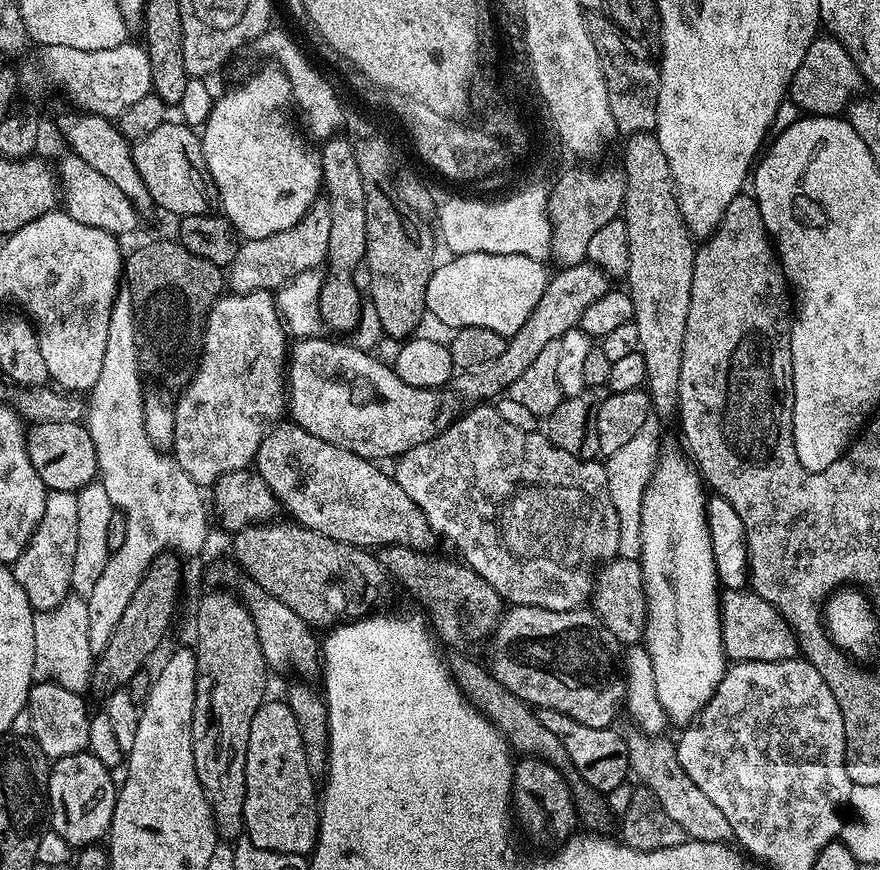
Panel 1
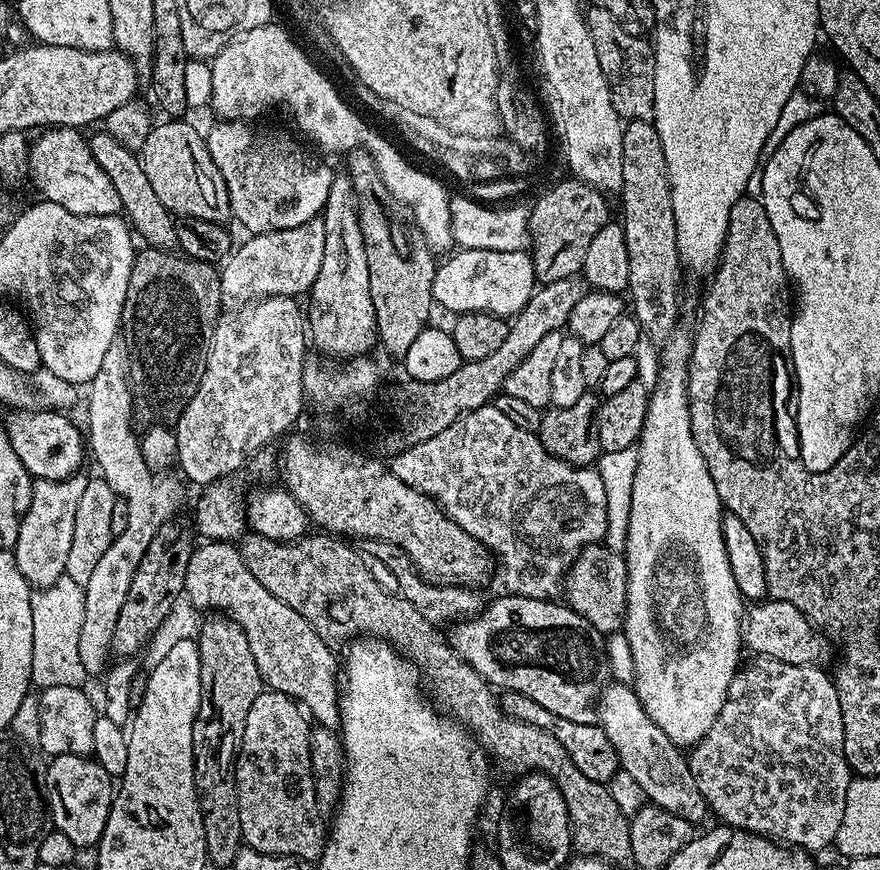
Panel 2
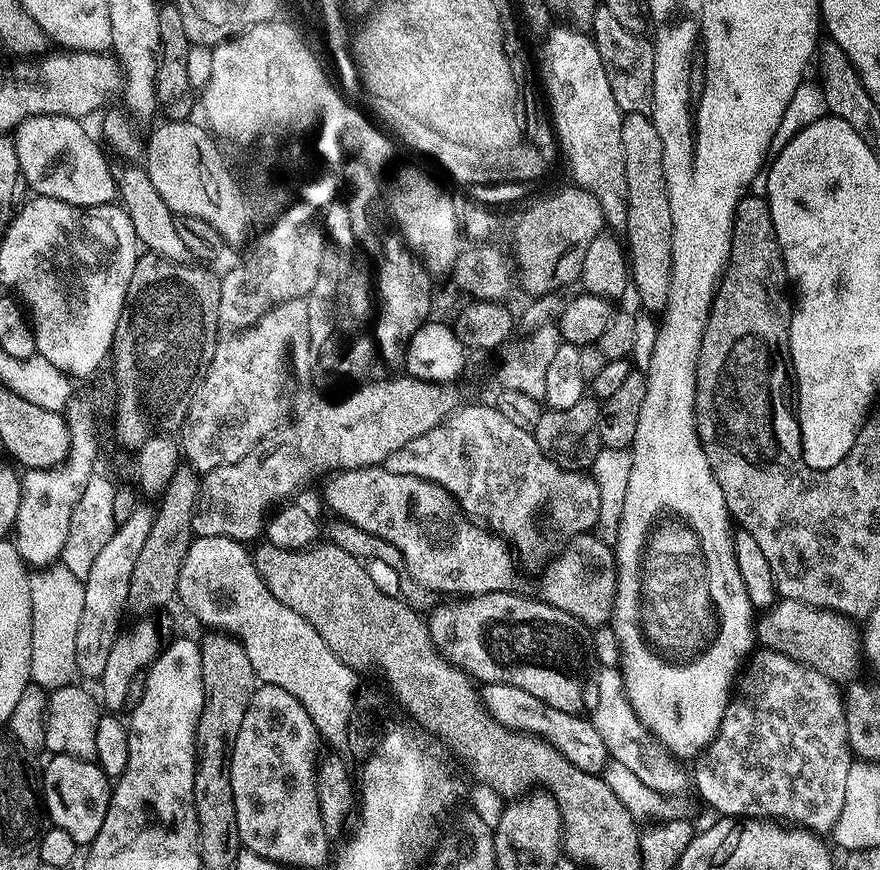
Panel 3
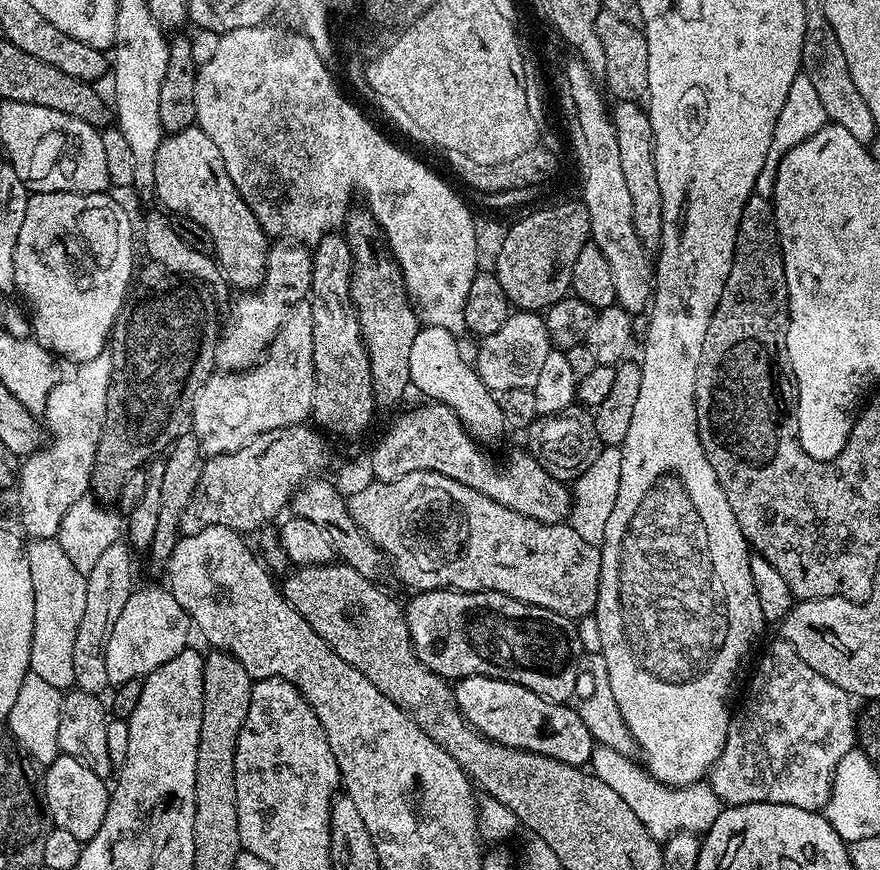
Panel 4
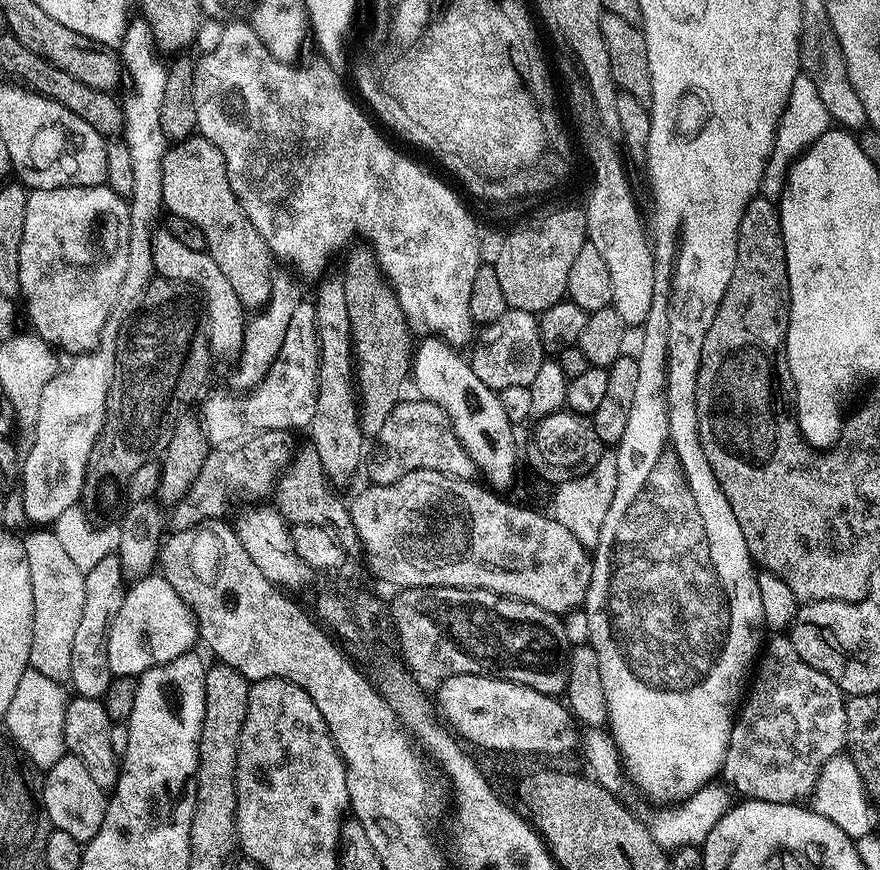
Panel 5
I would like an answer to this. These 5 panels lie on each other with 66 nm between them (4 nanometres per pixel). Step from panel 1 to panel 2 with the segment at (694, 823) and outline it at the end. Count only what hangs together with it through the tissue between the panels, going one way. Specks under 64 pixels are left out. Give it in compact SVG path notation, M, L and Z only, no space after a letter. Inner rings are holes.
M609 683L600 700L598 696L598 723L606 738L610 738L610 746L614 746L621 769L630 774L634 782L638 782L645 797L659 808L693 822L699 822L704 815L709 815L708 803L694 782L694 774L690 774L688 758L681 745L675 744L650 719L631 685Z

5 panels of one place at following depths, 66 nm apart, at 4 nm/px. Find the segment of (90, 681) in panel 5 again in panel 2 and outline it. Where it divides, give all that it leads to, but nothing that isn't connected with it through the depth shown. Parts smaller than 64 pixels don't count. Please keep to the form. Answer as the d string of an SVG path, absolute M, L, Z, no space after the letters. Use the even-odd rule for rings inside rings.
M123 339L110 342L110 350L106 350L106 355L102 357L102 366L98 374L94 374L90 391L88 432L86 428L90 456L92 452L93 458L100 463L99 475L109 483L117 497L123 497L130 506L126 530L113 539L99 559L89 584L84 586L86 615L78 637L78 655L89 677L95 678L109 667L108 656L113 655L112 639L114 626L118 626L118 610L122 610L122 602L126 602L126 590L130 590L130 581L134 579L134 570L138 570L138 562L142 562L142 554L146 554L146 546L154 542L154 534L158 534L160 527L171 517L168 515L172 508L180 504L180 484L171 480L171 475L154 475L142 456L138 432L132 429L134 401L132 386L128 382L128 348Z

